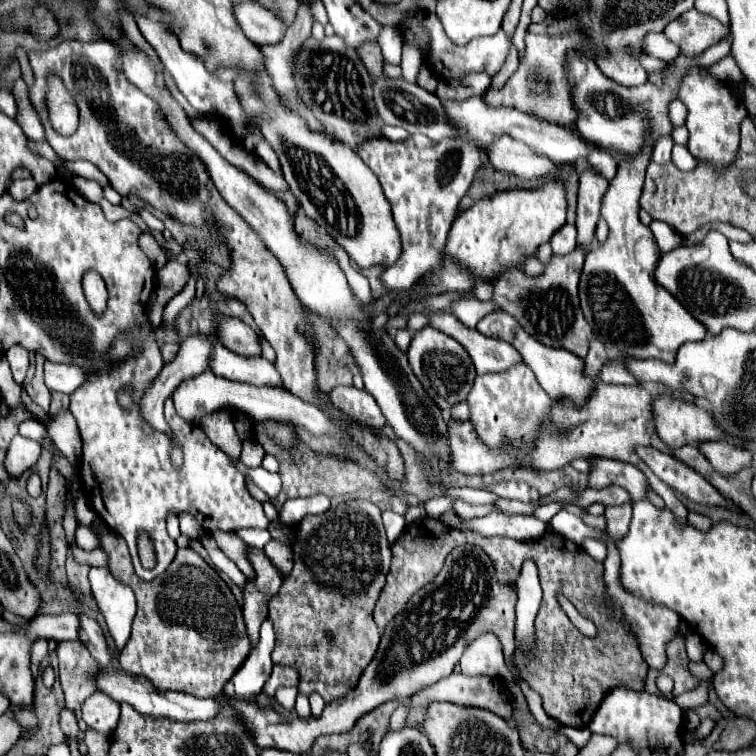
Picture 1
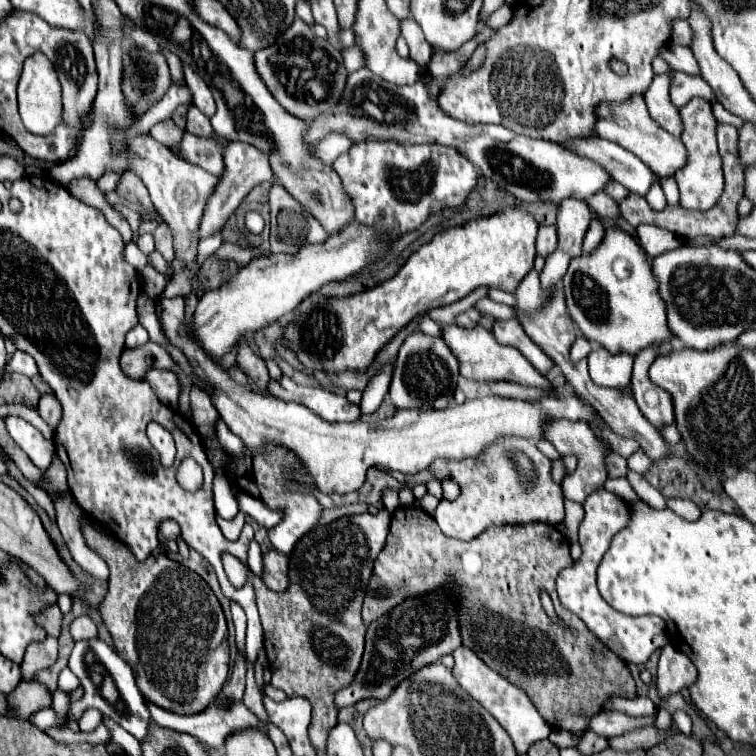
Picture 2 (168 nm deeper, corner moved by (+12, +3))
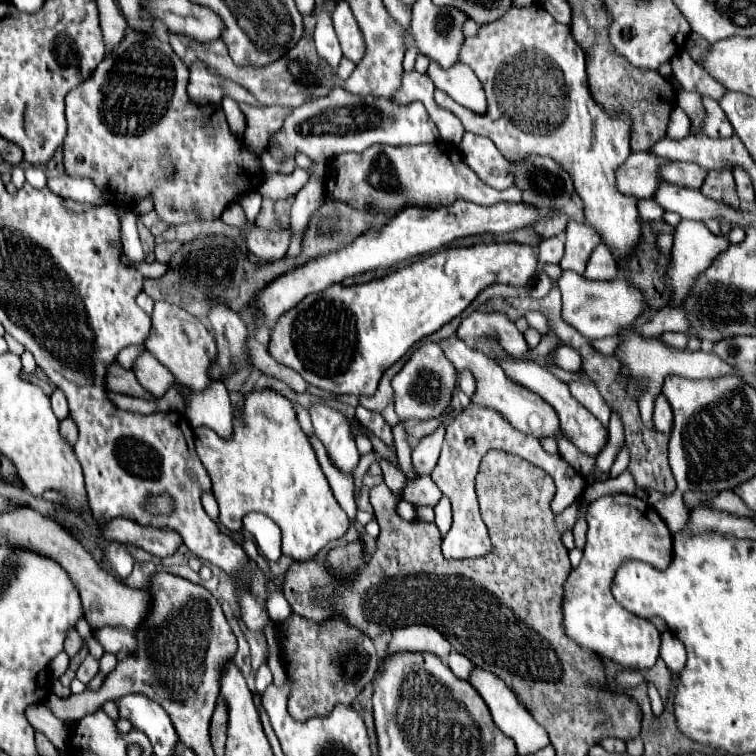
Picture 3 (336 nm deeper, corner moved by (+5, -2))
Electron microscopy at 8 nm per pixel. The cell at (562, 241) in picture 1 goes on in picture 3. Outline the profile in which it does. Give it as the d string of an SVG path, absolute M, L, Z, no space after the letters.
M551 237L551 239L543 239L543 243L539 243L539 263L559 263L561 257L563 257L563 241L557 239L557 237Z

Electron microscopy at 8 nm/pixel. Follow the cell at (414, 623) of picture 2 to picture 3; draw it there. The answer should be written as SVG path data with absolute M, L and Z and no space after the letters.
M411 625L393 631L389 651L427 651L445 659L451 651L451 645L439 631L433 631L427 625Z

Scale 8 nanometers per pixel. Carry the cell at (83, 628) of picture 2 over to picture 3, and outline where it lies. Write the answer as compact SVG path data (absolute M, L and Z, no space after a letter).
M103 627L103 631L95 631L93 635L103 645L103 649L107 653L119 653L121 649L125 649L129 653L135 653L137 651L135 635L131 635L129 631L115 629L115 627Z

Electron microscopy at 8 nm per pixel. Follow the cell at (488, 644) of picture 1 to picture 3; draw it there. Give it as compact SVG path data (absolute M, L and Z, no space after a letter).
M475 669L475 671L471 673L469 683L477 689L477 693L479 693L479 695L483 697L483 701L487 703L495 725L497 725L509 739L513 739L515 749L517 749L519 755L533 755L533 753L537 753L539 749L543 749L545 745L549 745L547 731L545 731L539 723L535 723L533 715L519 703L519 699L515 697L515 693L513 693L507 685L503 685L497 675L491 675L489 671L483 671L483 669Z

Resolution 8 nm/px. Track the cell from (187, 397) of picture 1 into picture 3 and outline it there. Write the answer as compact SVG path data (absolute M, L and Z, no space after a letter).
M147 351L135 359L131 371L135 373L137 381L155 397L163 397L165 391L173 383L171 373L161 363L155 363L155 359L151 359L151 355L147 355Z

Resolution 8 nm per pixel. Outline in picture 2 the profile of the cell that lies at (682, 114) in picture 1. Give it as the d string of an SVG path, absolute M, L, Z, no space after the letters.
M676 72L672 76L672 86L670 86L672 104L676 108L680 108L694 96L702 96L708 102L716 102L714 92L708 86L708 82L704 82L704 78L692 76L692 74L684 74L684 72Z

